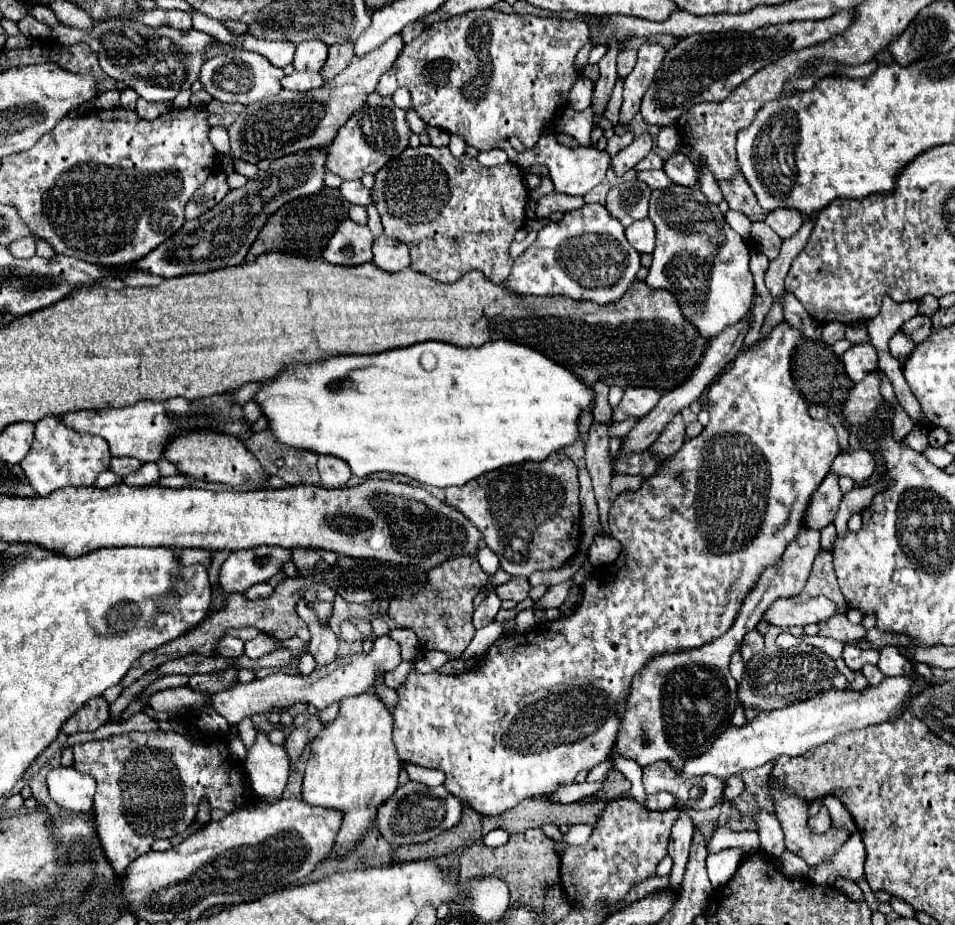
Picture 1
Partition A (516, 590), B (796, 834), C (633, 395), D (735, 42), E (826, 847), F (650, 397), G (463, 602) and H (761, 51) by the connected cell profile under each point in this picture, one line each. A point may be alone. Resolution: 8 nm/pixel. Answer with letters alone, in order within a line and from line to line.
A
B E
C F
D H
G

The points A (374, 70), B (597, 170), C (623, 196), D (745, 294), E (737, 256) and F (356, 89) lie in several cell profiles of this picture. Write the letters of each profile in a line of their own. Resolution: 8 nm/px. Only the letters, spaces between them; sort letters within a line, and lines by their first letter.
A F
B
C
D E

